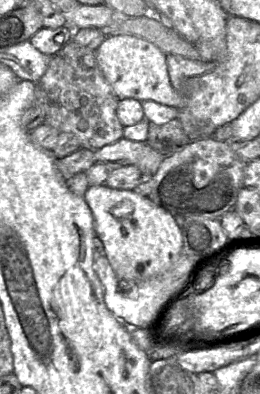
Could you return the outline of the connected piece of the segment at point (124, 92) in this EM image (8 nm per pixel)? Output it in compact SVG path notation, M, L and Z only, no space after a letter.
M110 35L95 51L98 66L119 99L152 100L175 108L185 107L184 99L171 85L166 54L151 42L133 35Z

